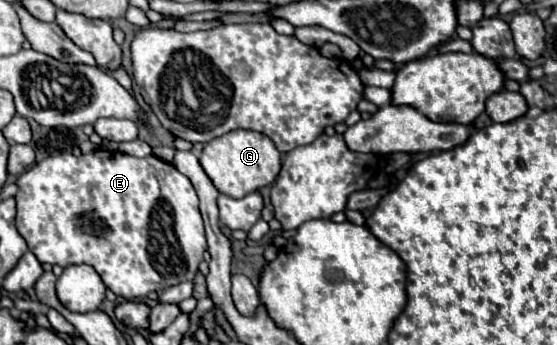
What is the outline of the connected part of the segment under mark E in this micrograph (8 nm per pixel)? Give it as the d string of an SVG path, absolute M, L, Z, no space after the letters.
M95 149L81 157L61 153L21 173L17 187L17 231L41 263L91 265L103 283L123 299L139 299L197 275L207 249L199 199L191 181L155 155L139 159L115 149Z

